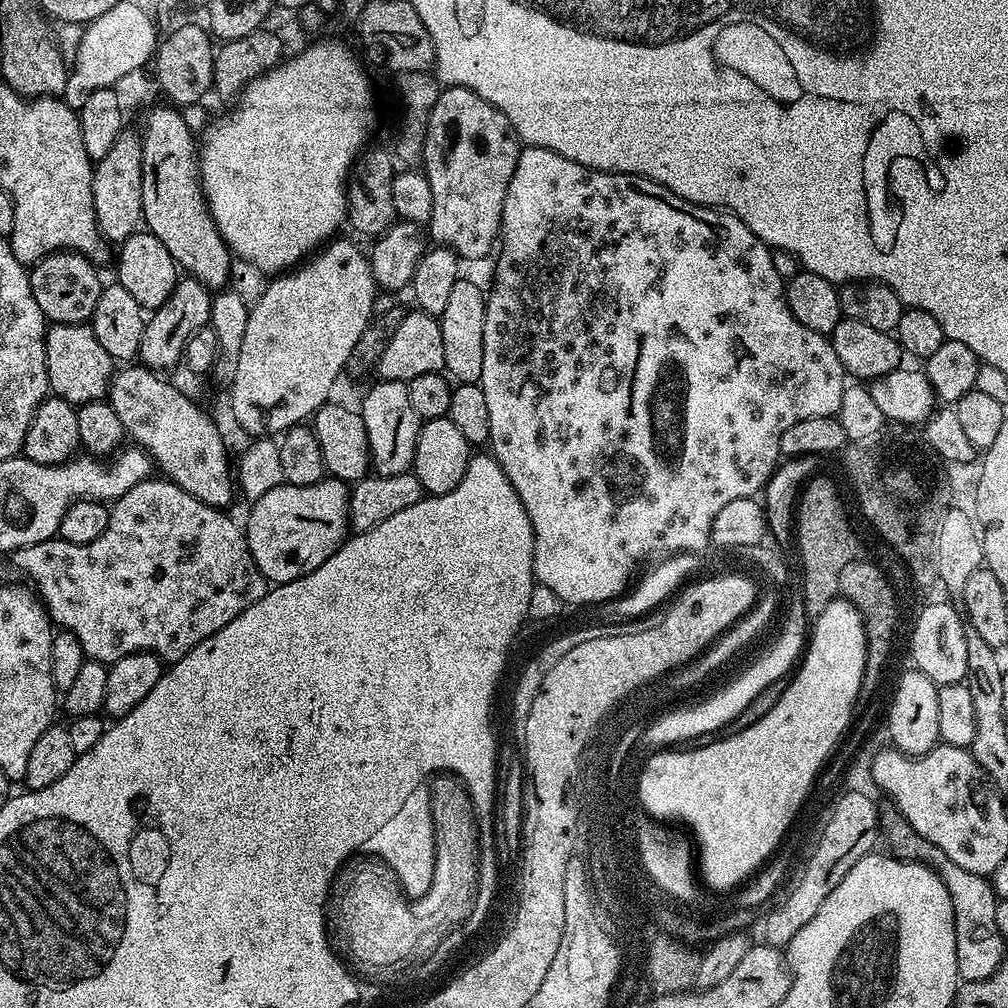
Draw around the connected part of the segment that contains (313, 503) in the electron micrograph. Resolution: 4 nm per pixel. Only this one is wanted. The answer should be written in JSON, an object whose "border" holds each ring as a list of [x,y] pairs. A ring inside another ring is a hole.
{"border":[[[325,478],[306,486],[285,482],[274,486],[274,490],[266,490],[266,494],[251,501],[249,508],[252,509],[248,512],[248,524],[246,523],[248,549],[265,580],[273,585],[285,584],[294,578],[310,574],[315,568],[322,566],[326,558],[330,558],[330,554],[344,543],[350,532],[349,491],[349,485],[345,481],[335,478]]]}

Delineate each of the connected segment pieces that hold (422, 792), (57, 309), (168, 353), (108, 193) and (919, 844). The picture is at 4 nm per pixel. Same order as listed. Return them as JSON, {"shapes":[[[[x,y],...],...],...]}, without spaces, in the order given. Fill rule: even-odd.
{"shapes":[[[[423,779],[416,780],[409,788],[399,808],[375,832],[369,833],[359,844],[350,849],[352,856],[366,855],[380,859],[396,874],[396,879],[409,899],[425,896],[435,872],[436,840],[433,834],[432,811]]],[[[52,252],[31,265],[28,281],[45,321],[52,324],[86,324],[91,321],[102,287],[97,265],[80,252]]],[[[185,275],[177,279],[176,288],[170,294],[170,298],[166,298],[163,306],[155,309],[147,317],[140,343],[139,359],[153,370],[179,365],[183,361],[184,348],[192,333],[209,323],[213,297],[208,287],[194,277]]],[[[125,130],[118,134],[106,158],[95,161],[92,169],[94,214],[98,230],[109,245],[119,246],[141,227],[142,210],[142,136],[139,131]]],[[[885,811],[882,824],[886,829],[886,836],[888,832],[889,842],[893,844],[893,848],[890,848],[891,855],[901,860],[927,864],[940,876],[946,890],[950,890],[956,907],[956,949],[958,950],[958,974],[961,981],[990,978],[990,974],[994,974],[994,970],[998,970],[998,966],[1006,958],[1004,936],[1000,933],[999,922],[996,921],[998,897],[993,892],[991,883],[985,877],[983,880],[978,873],[971,872],[971,867],[955,864],[945,849],[922,839],[899,812]]]]}

